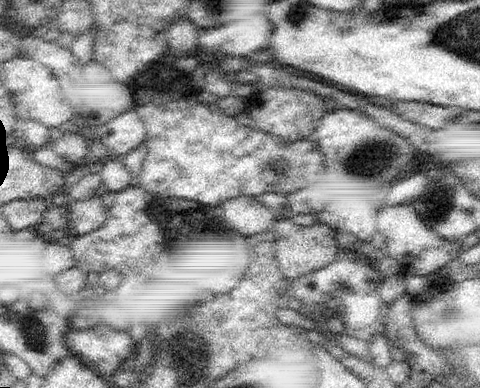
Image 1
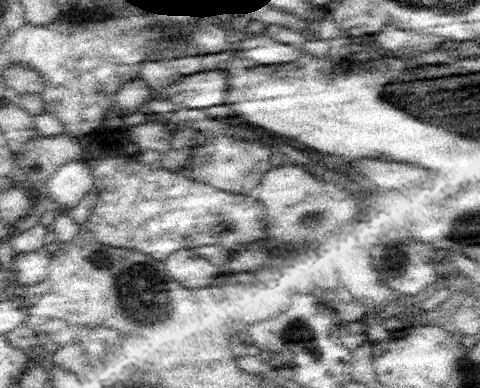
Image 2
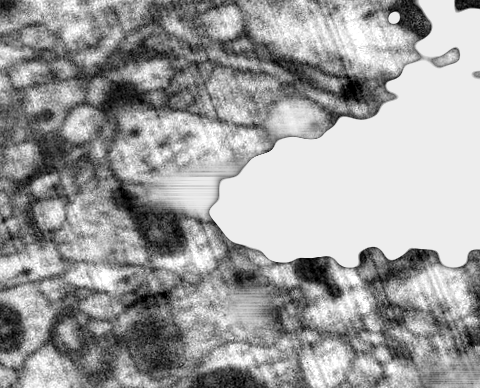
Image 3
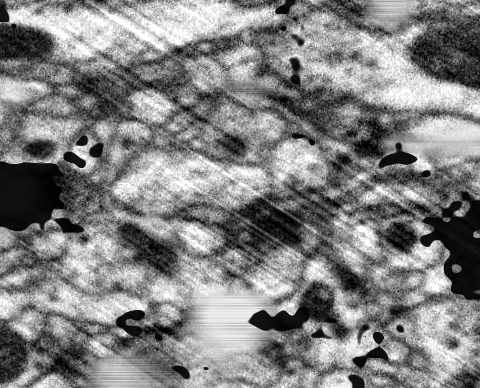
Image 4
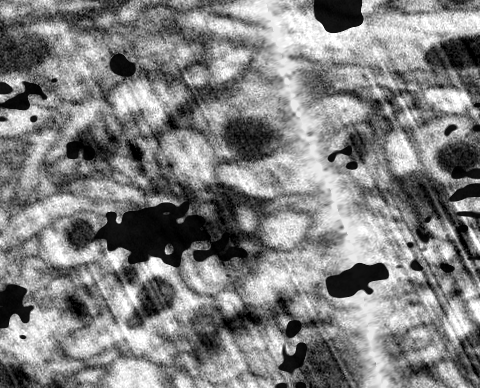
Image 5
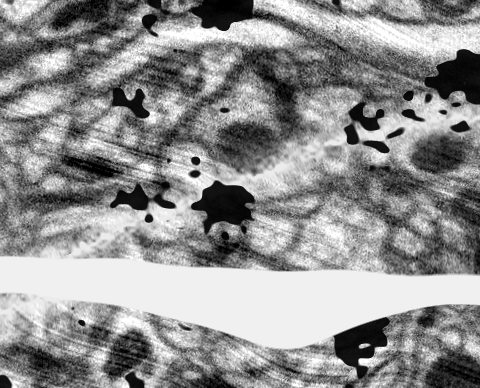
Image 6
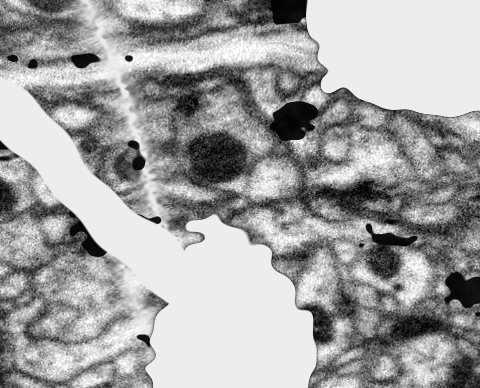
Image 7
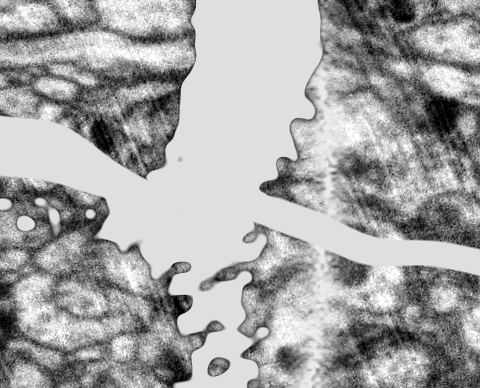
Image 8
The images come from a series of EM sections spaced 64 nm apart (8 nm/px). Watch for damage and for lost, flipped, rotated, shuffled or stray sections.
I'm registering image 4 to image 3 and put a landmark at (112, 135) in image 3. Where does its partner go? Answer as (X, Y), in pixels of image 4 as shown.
(119, 168)

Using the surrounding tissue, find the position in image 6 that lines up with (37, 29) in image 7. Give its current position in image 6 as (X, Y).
(458, 35)

